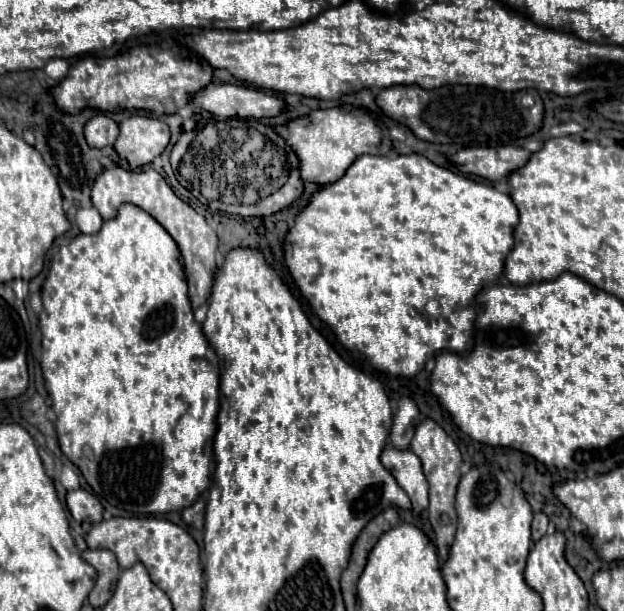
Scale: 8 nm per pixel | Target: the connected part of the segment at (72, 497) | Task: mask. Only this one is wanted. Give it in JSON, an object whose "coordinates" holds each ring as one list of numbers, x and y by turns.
{"coordinates":[[84,489,70,491,66,495,66,505,78,523,82,523,82,521,100,523,102,521,102,503]]}

